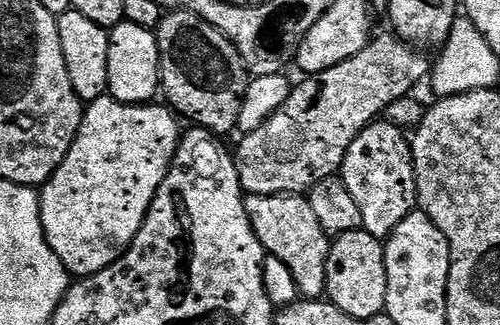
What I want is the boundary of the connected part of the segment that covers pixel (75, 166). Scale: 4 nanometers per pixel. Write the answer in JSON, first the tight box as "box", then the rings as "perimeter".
{"box":[41,96,180,278],"perimeter":[[[109,96],[89,103],[72,148],[68,148],[68,156],[64,156],[56,172],[41,187],[42,227],[46,239],[71,275],[86,278],[108,268],[128,249],[146,222],[146,214],[174,162],[180,141],[179,119],[169,105],[158,105],[118,102]]]}

